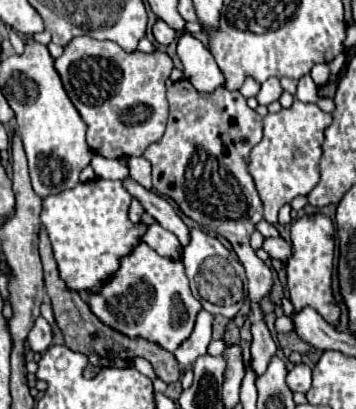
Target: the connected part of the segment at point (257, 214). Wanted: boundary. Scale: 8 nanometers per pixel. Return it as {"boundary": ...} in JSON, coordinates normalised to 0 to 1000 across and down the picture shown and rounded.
{"boundary":[[[522,191],[489,200],[472,215],[472,249],[478,249],[478,284],[472,284],[466,328],[444,352],[416,357],[404,372],[404,386],[427,401],[433,469],[483,484],[500,499],[500,509],[567,557],[629,577],[669,621],[669,636],[680,641],[697,670],[697,724],[708,748],[702,758],[708,895],[730,919],[742,914],[758,875],[775,866],[775,836],[730,758],[736,729],[764,704],[764,660],[719,626],[719,616],[702,601],[702,572],[719,562],[719,548],[736,538],[736,489],[713,460],[708,430],[697,425],[697,372],[736,342],[736,284],[708,264],[697,264],[691,240],[674,225],[646,225],[629,210],[618,210],[596,230],[556,230],[556,220],[545,220],[545,210]]]}

